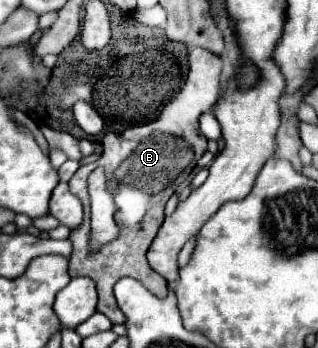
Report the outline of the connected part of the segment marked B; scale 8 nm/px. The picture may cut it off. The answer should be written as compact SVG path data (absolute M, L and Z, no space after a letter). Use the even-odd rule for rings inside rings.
M195 47L189 57L187 57L187 77L183 85L179 83L179 93L161 107L161 113L143 125L143 131L139 129L127 129L123 133L105 133L101 139L103 145L103 155L89 165L83 165L77 169L77 173L69 181L71 193L75 193L83 207L85 207L85 217L83 223L71 231L69 239L73 241L73 255L69 259L69 275L71 277L89 277L97 285L99 293L99 303L97 311L107 315L113 323L125 323L123 311L119 311L115 295L113 295L113 285L121 277L133 277L141 281L153 295L157 297L167 297L167 281L155 273L147 259L145 253L155 239L161 223L163 223L163 209L167 199L175 193L177 185L181 185L201 155L207 151L207 139L199 131L199 117L207 111L213 109L219 97L219 77L221 77L221 67L223 61L201 47ZM95 167L103 167L107 173L113 173L117 169L117 211L115 211L115 221L119 225L119 239L111 241L107 247L101 247L99 251L89 249L89 227L87 227L87 215L89 209L87 203L87 177ZM121 173L127 173L129 177L135 177L135 181L127 181L127 177L121 177Z

